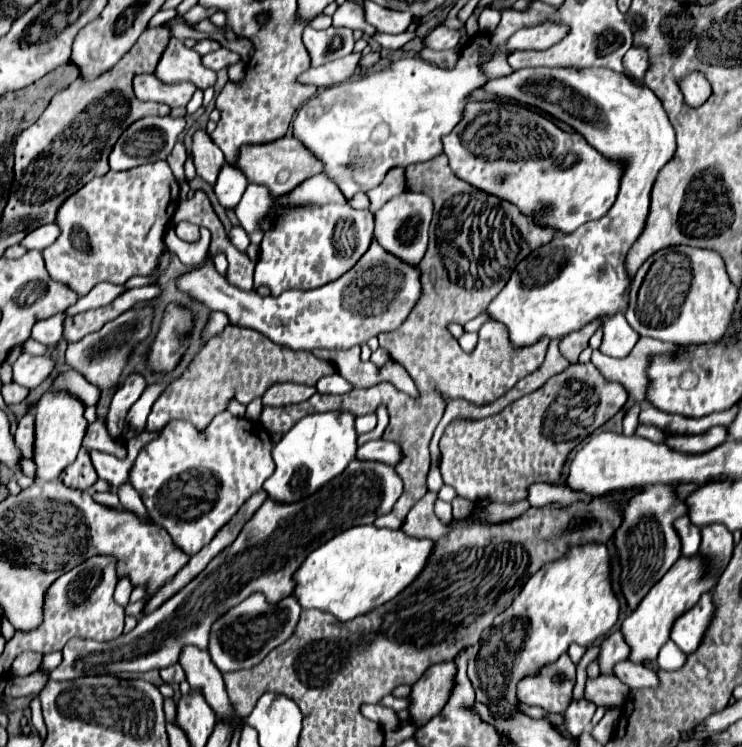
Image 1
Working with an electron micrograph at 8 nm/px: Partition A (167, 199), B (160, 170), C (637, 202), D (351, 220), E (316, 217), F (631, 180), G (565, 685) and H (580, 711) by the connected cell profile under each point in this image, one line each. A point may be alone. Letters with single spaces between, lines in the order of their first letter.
A B
C F
D E
G
H

